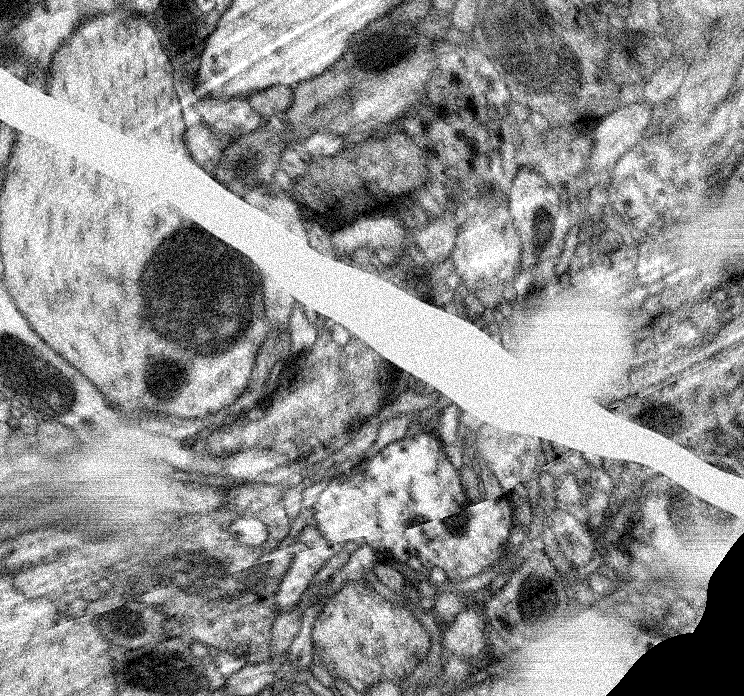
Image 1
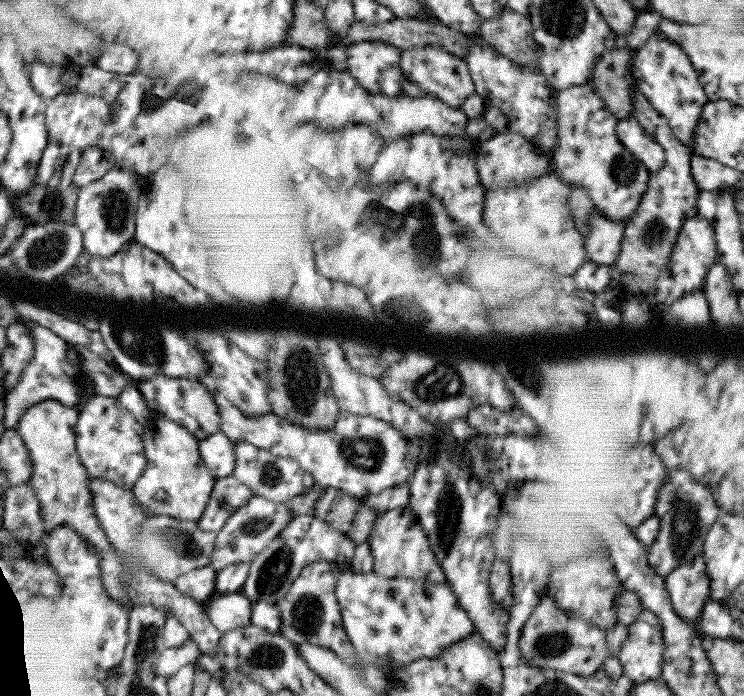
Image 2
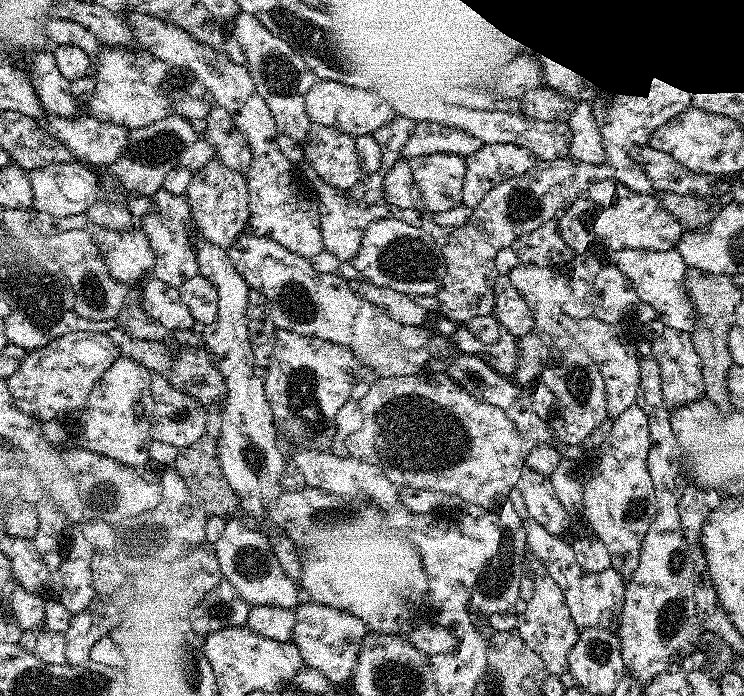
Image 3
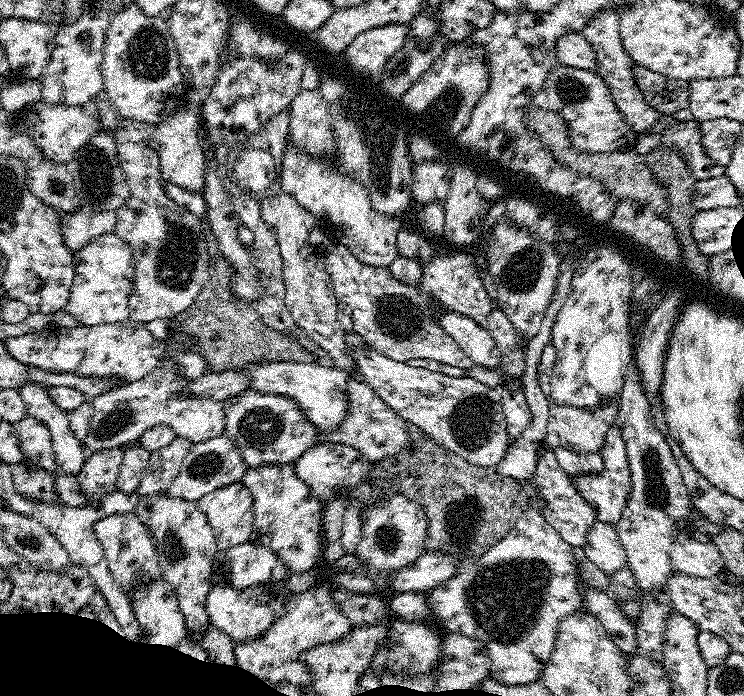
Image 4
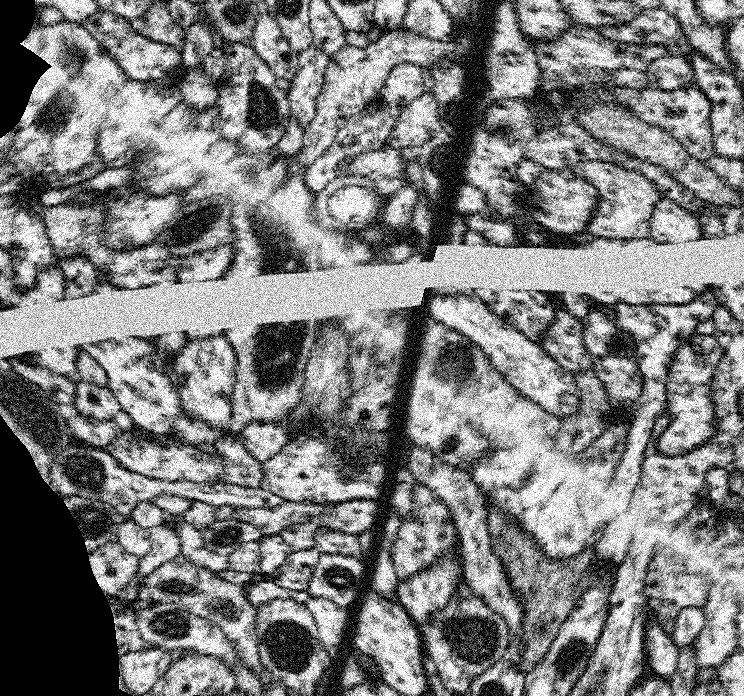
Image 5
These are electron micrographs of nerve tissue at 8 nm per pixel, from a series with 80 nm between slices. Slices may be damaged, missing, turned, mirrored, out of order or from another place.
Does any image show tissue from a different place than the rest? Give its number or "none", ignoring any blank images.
1

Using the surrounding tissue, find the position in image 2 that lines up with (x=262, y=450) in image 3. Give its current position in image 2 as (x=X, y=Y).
(x=378, y=439)

